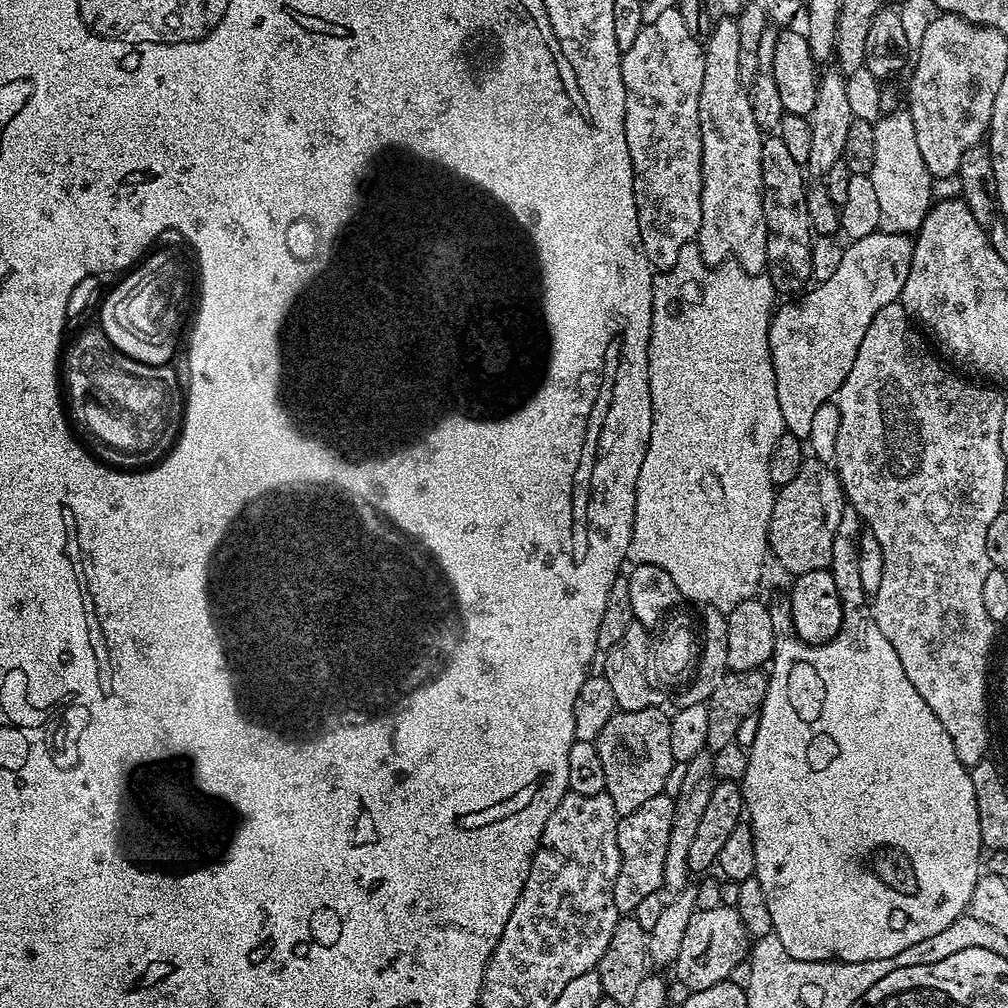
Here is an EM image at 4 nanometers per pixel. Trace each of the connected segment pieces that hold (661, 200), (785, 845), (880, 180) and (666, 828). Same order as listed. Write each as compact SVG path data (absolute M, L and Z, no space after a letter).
M671 8L658 14L654 22L644 24L630 50L622 53L620 69L626 90L626 146L630 146L642 250L646 250L646 258L653 269L663 270L678 262L682 246L693 243L702 226L702 130L698 98L702 94L704 46L692 37L680 11Z
M851 506L845 507L844 517L836 531L834 563L830 568L838 582L840 600L844 604L842 626L836 637L825 644L807 644L795 634L777 635L774 661L768 672L766 698L758 709L758 734L754 734L754 742L746 750L748 761L742 791L746 820L752 825L754 834L755 877L762 886L762 894L766 894L772 932L778 942L786 946L786 954L799 960L870 962L878 958L894 958L894 954L902 954L902 950L914 946L914 942L923 942L933 934L946 930L950 922L965 915L970 894L974 894L974 886L982 874L978 802L974 794L972 773L958 758L958 754L954 754L954 742L950 742L950 734L946 734L934 710L926 706L922 694L914 690L910 678L906 678L906 670L902 670L902 662L898 662L898 654L894 654L894 646L886 642L886 634L878 630L878 622L872 617L872 606L858 574L857 537L861 532L860 515Z
M895 110L881 115L872 125L874 130L874 166L871 178L878 198L879 231L907 236L915 234L932 208L934 177L922 162L918 138L914 135L914 122L906 110Z
M664 792L649 798L630 814L619 817L618 850L620 865L614 882L614 906L622 914L635 913L638 902L664 888L666 870L666 846L670 843L670 826L674 822L674 799Z

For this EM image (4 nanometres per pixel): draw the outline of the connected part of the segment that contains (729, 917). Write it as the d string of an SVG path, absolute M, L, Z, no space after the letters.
M721 906L714 910L697 910L686 926L686 935L682 937L682 947L674 965L675 979L684 982L690 992L706 990L706 986L728 979L734 966L746 959L749 952L750 937L735 908Z

